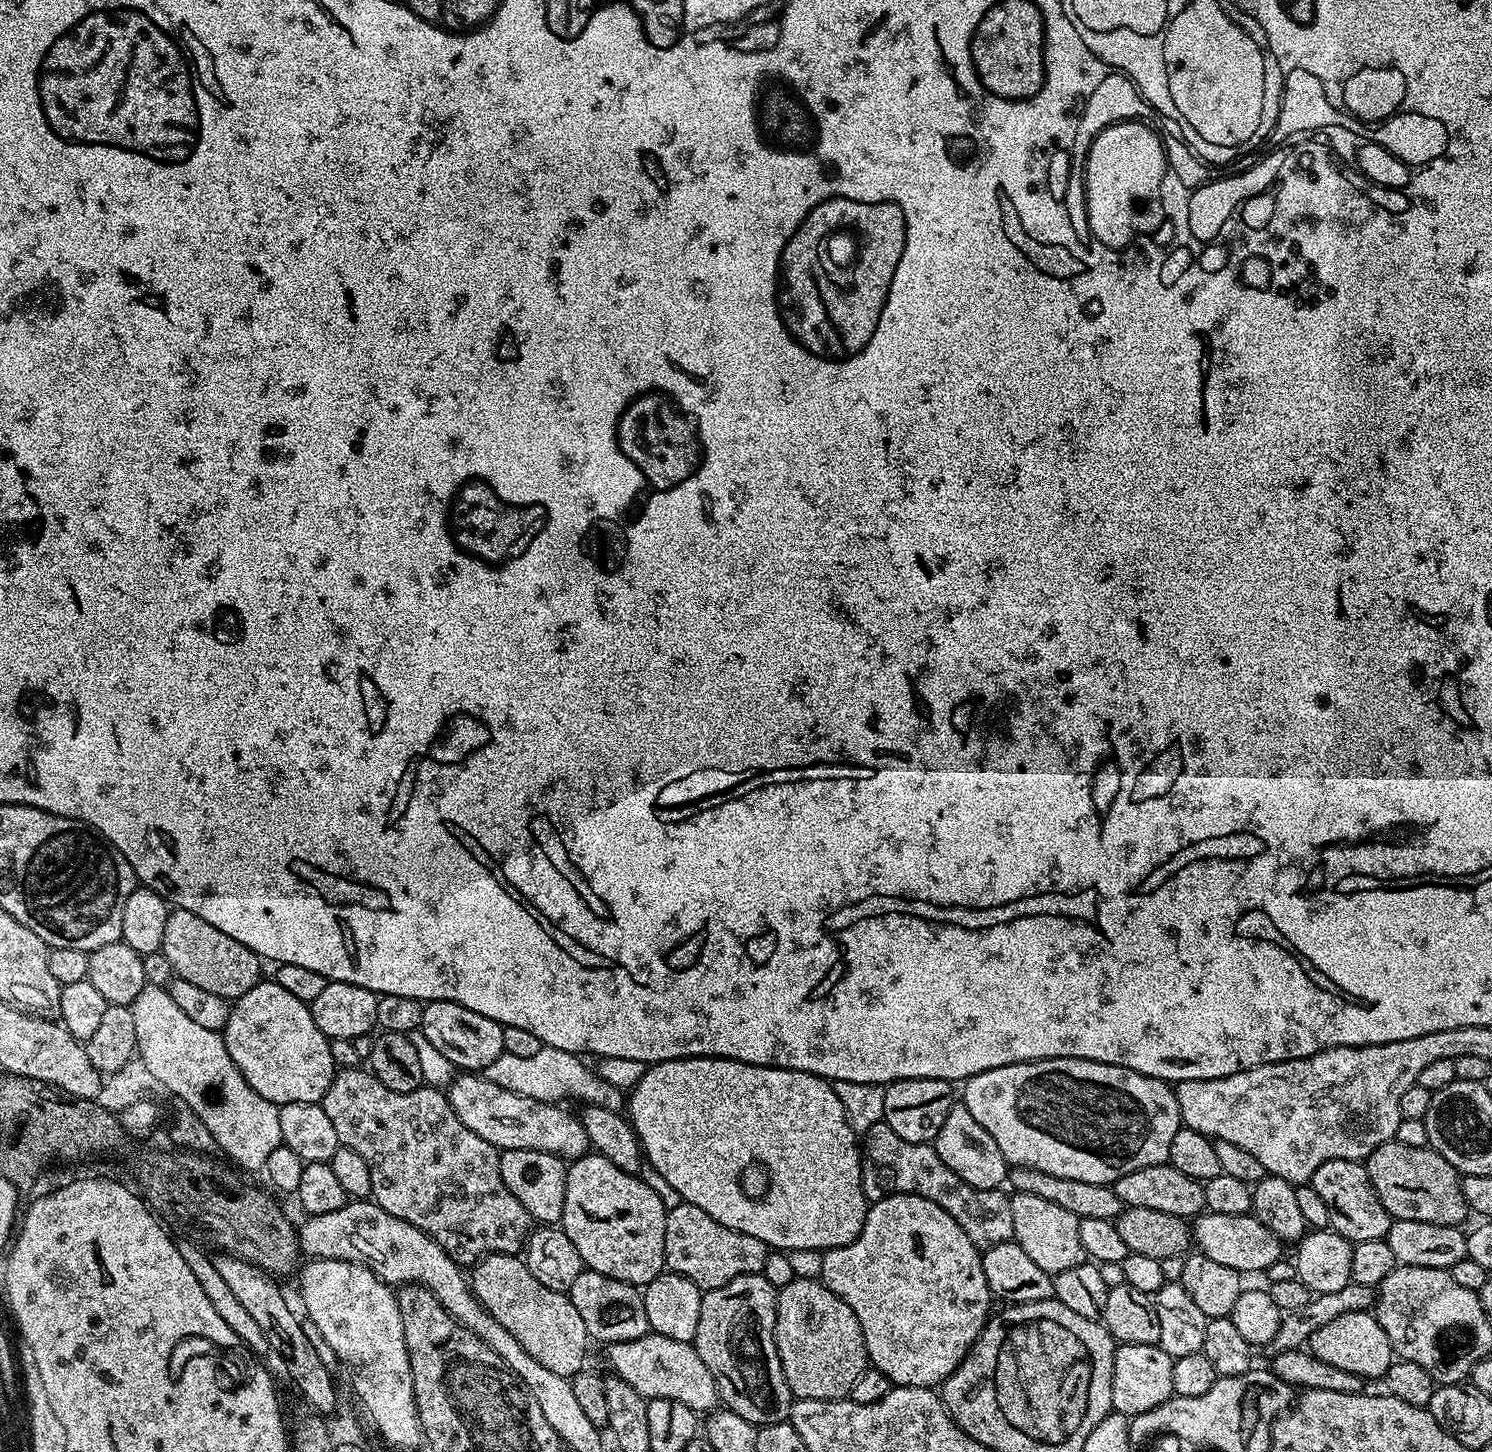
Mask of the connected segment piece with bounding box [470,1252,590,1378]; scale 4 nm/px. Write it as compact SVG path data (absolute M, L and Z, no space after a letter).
M492 1252L480 1257L471 1265L470 1287L485 1311L522 1342L522 1350L526 1350L534 1362L542 1362L546 1370L569 1378L576 1378L583 1370L590 1337L582 1314L578 1314L571 1295L538 1282L519 1255Z

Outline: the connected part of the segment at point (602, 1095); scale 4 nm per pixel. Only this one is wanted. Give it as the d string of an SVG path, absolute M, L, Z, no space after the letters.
M541 1046L538 1054L530 1058L518 1058L514 1054L505 1052L494 1062L490 1062L486 1075L490 1082L502 1086L502 1090L510 1090L514 1094L522 1094L526 1098L541 1100L547 1104L554 1104L575 1097L581 1102L591 1102L599 1107L606 1107L614 1112L620 1112L625 1107L626 1096L615 1084L602 1078L595 1067L583 1064L581 1057L574 1052L558 1050Z

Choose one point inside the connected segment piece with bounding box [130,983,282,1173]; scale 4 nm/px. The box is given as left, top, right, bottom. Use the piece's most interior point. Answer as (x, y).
(193, 1063)

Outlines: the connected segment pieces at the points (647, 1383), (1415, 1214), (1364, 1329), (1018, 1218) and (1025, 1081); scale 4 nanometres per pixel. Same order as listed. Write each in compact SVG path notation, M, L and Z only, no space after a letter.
M649 1331L647 1336L633 1340L617 1340L609 1343L608 1364L611 1371L622 1382L629 1384L647 1401L654 1398L670 1398L674 1402L682 1402L682 1406L690 1406L698 1414L707 1414L717 1407L718 1397L716 1383L706 1370L706 1362L698 1358L695 1347L686 1342L674 1342L674 1338L659 1336Z
M1393 1138L1368 1155L1366 1167L1382 1206L1386 1206L1393 1220L1460 1226L1470 1216L1470 1209L1460 1185L1461 1173L1454 1166L1450 1166L1450 1162L1446 1162L1446 1158L1442 1158L1442 1154L1438 1154L1431 1146L1402 1146L1402 1142Z
M1371 1311L1342 1314L1334 1318L1334 1322L1310 1334L1306 1348L1314 1358L1322 1358L1322 1362L1327 1362L1329 1366L1338 1366L1350 1374L1358 1374L1365 1382L1379 1381L1394 1359L1390 1338L1386 1338L1386 1330L1382 1330Z
M1015 1193L1010 1199L1010 1211L1014 1213L1014 1242L1026 1250L1028 1257L1033 1260L1041 1270L1046 1270L1049 1276L1062 1274L1062 1270L1070 1270L1070 1266L1085 1263L1086 1257L1082 1246L1082 1237L1078 1234L1080 1217L1070 1214L1058 1202L1046 1202L1046 1198L1037 1198L1034 1194Z
M1069 1056L1029 1060L1027 1064L1007 1064L969 1076L962 1088L966 1110L998 1142L998 1150L1002 1150L1009 1165L1054 1174L1054 1178L1074 1178L1074 1182L1111 1186L1126 1172L1165 1163L1170 1154L1170 1141L1182 1127L1176 1094L1169 1081L1138 1074L1117 1064Z

